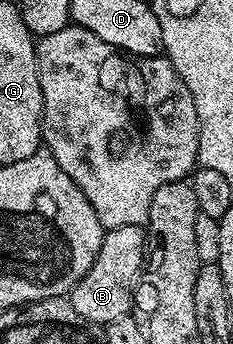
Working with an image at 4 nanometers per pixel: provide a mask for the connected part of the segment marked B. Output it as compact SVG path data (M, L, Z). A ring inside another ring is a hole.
M141 225L106 229L102 246L88 271L68 294L70 306L76 315L84 315L86 321L104 327L112 319L120 319L131 312L134 303L134 284L143 271L148 252L148 233Z

